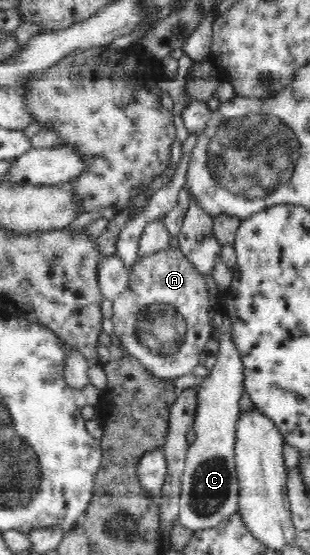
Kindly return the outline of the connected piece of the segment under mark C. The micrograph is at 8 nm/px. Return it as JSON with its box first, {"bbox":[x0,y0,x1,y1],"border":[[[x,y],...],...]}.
{"bbox":[180,313,244,533],"border":[[[211,313],[219,334],[217,364],[198,388],[198,402],[192,427],[196,439],[190,444],[181,477],[180,525],[190,533],[218,527],[226,518],[238,513],[240,493],[235,464],[236,427],[241,415],[238,402],[244,394],[244,365],[232,339],[232,322],[226,313]]]}

